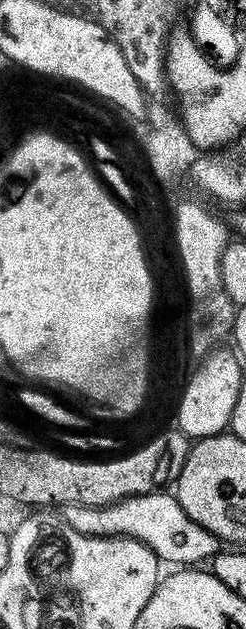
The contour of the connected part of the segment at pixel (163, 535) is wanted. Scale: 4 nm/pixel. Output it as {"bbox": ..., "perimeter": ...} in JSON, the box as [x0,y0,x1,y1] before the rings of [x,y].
{"bbox":[65,491,220,567],"perimeter":[[[166,491],[135,493],[120,501],[112,501],[109,505],[70,503],[65,506],[65,524],[89,537],[134,537],[146,544],[159,562],[171,561],[174,567],[198,567],[217,557],[220,552],[219,534],[193,521],[184,507],[180,507],[173,492],[162,492]]]}

